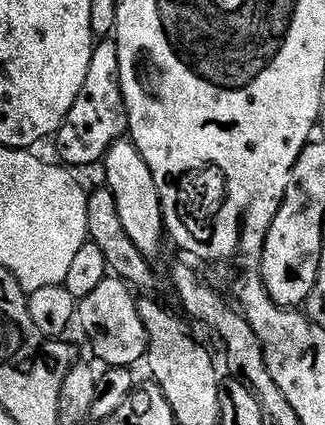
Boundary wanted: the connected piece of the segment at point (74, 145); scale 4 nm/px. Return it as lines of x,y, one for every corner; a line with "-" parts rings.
103,37
92,52
92,64
88,64
88,76
76,104
68,108
68,116
58,130
58,154
67,167
94,166
103,161
112,144
123,141
130,129
128,104
124,104
124,88
120,88
120,60
118,43
113,37

